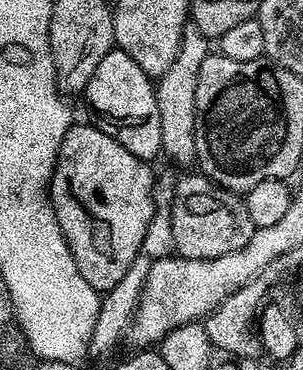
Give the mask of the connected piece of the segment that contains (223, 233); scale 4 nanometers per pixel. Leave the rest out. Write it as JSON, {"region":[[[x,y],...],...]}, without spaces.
{"region":[[[199,172],[177,177],[172,191],[172,244],[182,258],[206,260],[238,252],[250,240],[254,227],[239,193],[225,190]]]}

